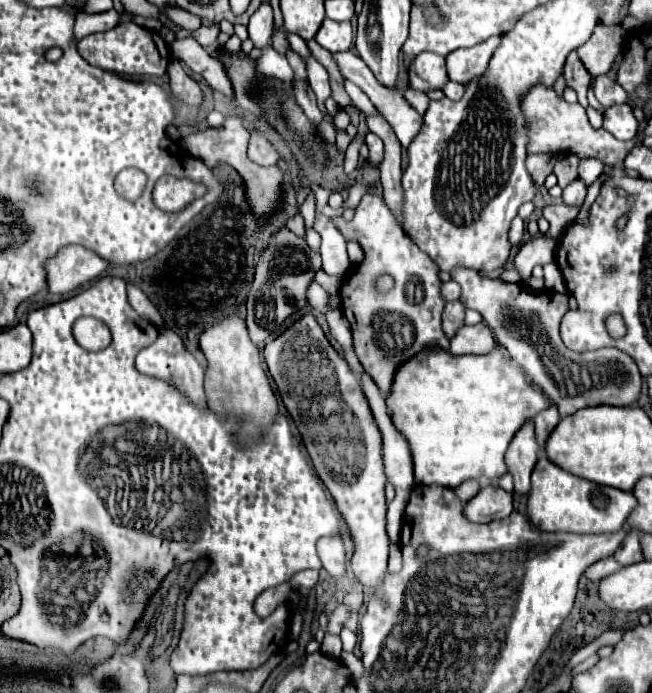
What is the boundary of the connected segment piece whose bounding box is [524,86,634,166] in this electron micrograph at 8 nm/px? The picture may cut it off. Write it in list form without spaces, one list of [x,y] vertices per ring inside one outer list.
[[[534,86],[524,98],[524,114],[528,116],[528,130],[530,130],[530,144],[528,152],[576,152],[580,158],[600,158],[606,166],[622,164],[626,154],[632,150],[630,142],[616,140],[604,128],[594,130],[588,122],[586,110],[580,104],[568,104],[560,98],[554,88]]]

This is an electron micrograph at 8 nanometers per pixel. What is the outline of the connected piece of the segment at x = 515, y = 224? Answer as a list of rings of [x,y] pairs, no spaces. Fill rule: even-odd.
[[[516,216],[512,220],[512,228],[510,228],[510,242],[512,244],[520,244],[522,242],[522,234],[524,234],[524,220],[520,216]]]

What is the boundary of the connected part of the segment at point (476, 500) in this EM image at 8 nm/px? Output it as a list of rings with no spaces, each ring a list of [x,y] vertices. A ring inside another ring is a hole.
[[[496,484],[482,488],[470,502],[466,502],[464,512],[472,522],[492,522],[502,520],[512,514],[512,494]]]

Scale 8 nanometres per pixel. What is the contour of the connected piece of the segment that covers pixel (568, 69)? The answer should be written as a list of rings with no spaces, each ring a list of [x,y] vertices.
[[[576,52],[568,54],[568,60],[566,60],[566,66],[564,66],[564,80],[566,80],[566,86],[576,90],[578,94],[578,102],[588,108],[588,98],[586,98],[586,92],[588,92],[588,86],[590,86],[590,80],[592,76],[588,74],[588,70],[584,68],[582,60],[578,58]]]

